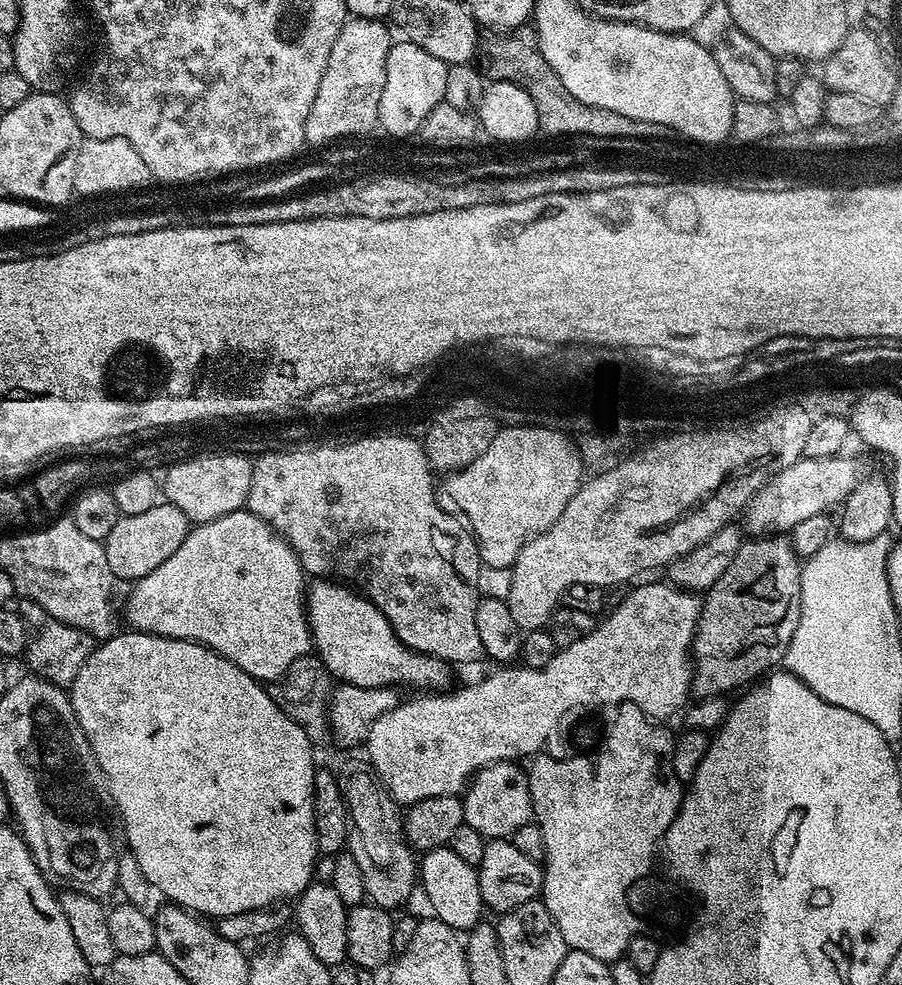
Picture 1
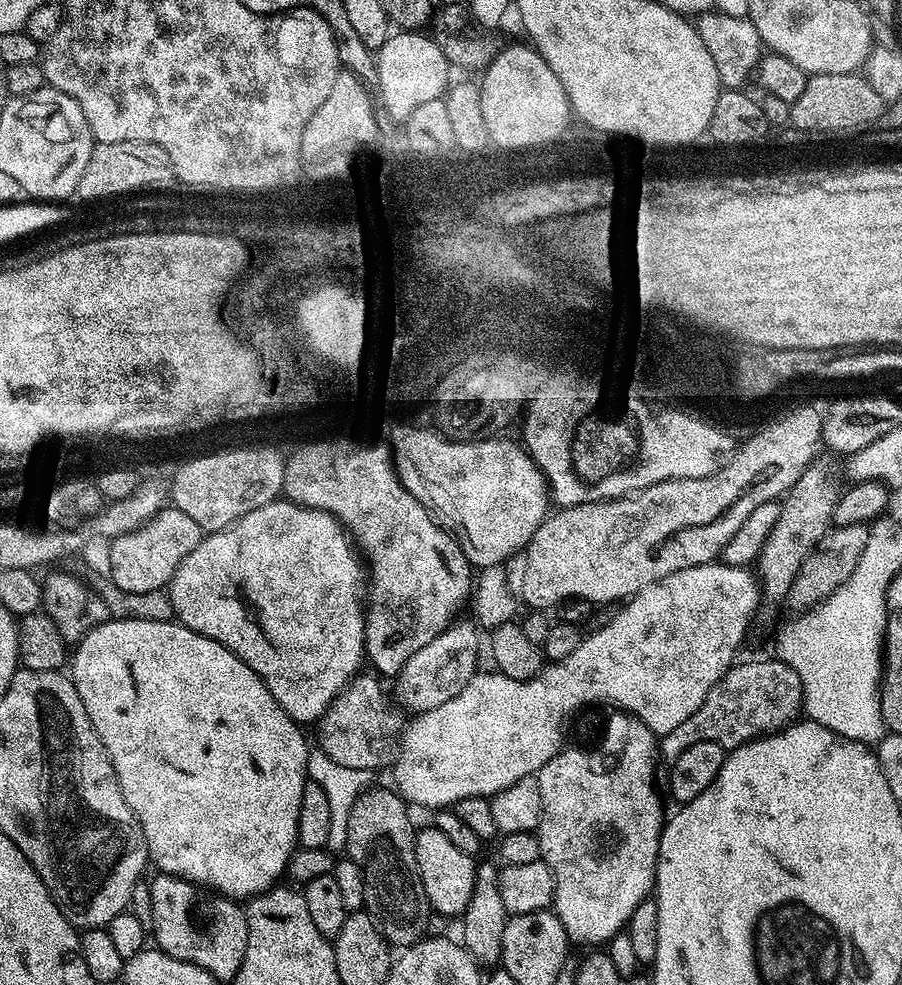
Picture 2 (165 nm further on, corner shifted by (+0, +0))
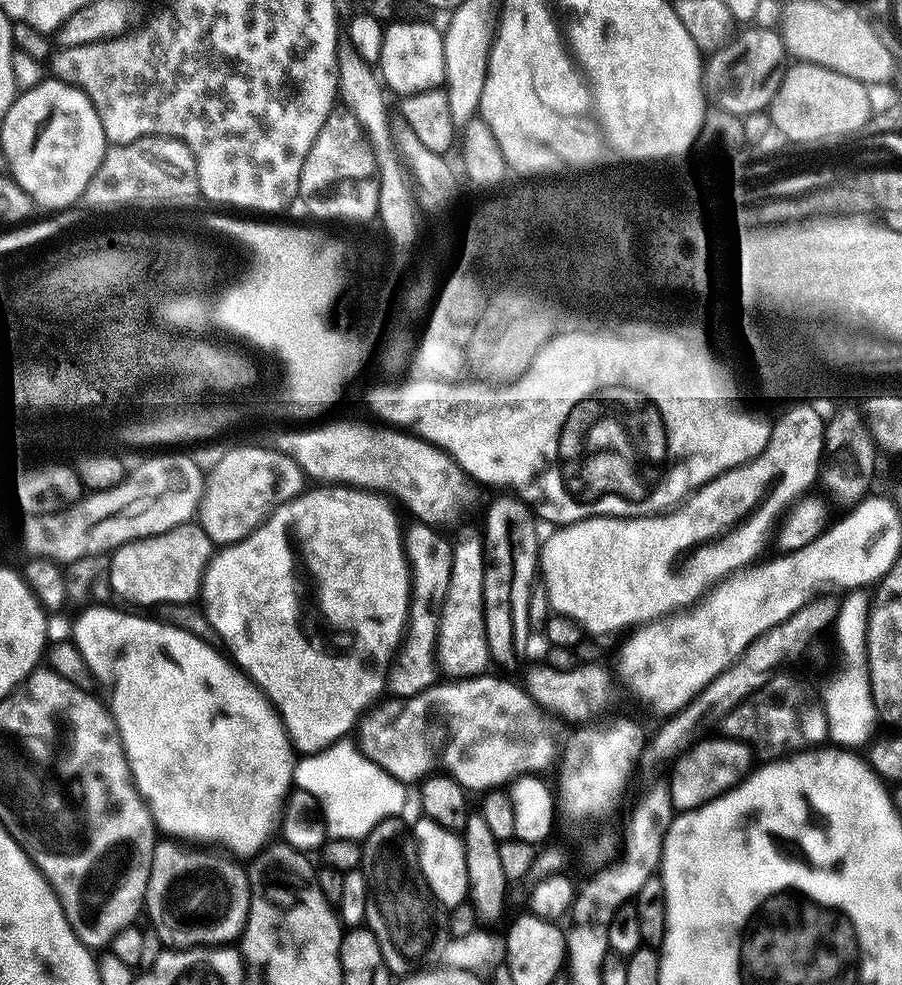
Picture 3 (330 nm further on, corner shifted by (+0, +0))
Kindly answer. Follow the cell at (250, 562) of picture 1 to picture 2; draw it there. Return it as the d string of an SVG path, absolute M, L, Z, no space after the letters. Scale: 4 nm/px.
M277 498L271 504L262 506L258 510L250 510L250 514L243 516L238 522L234 522L228 528L220 532L207 533L201 539L190 554L178 566L178 570L172 576L172 582L166 591L168 597L172 599L172 611L175 619L184 627L226 646L226 650L233 652L238 659L246 662L258 678L274 694L274 698L286 710L286 714L291 720L296 721L301 726L315 725L323 716L324 712L334 702L336 695L347 688L353 678L361 675L366 664L366 641L364 639L364 626L366 623L366 604L360 601L360 591L366 588L366 572L360 569L362 565L361 557L354 547L345 527L340 521L317 508L301 508L300 505L292 503L287 498Z

